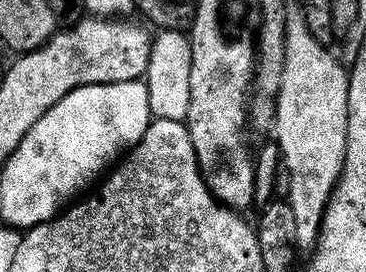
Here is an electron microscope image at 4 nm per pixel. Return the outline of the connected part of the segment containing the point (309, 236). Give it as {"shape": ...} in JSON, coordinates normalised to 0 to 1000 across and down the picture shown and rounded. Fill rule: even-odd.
{"shape":[[[781,81],[773,283],[751,368],[751,522],[768,551],[770,603],[792,625],[784,739],[806,783],[814,912],[863,912],[888,761],[943,603],[954,279],[899,184],[847,121],[833,85]]]}

